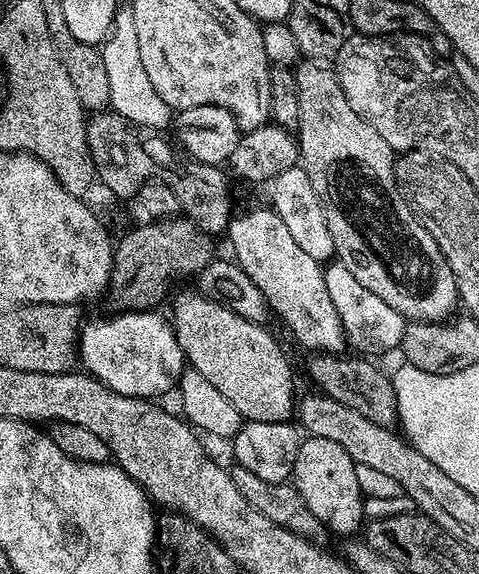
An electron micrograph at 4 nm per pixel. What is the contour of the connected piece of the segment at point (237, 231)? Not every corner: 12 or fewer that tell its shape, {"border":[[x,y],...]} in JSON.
{"border":[[270,207],[232,216],[233,260],[311,351],[345,345],[320,262]]}

